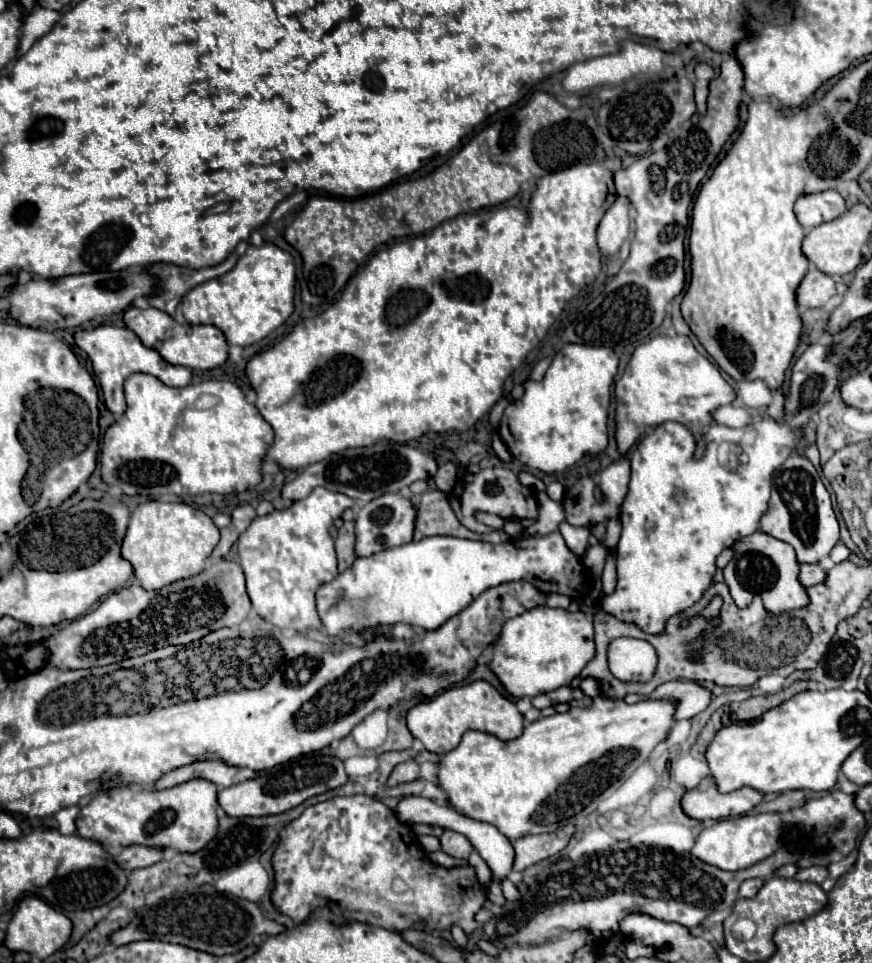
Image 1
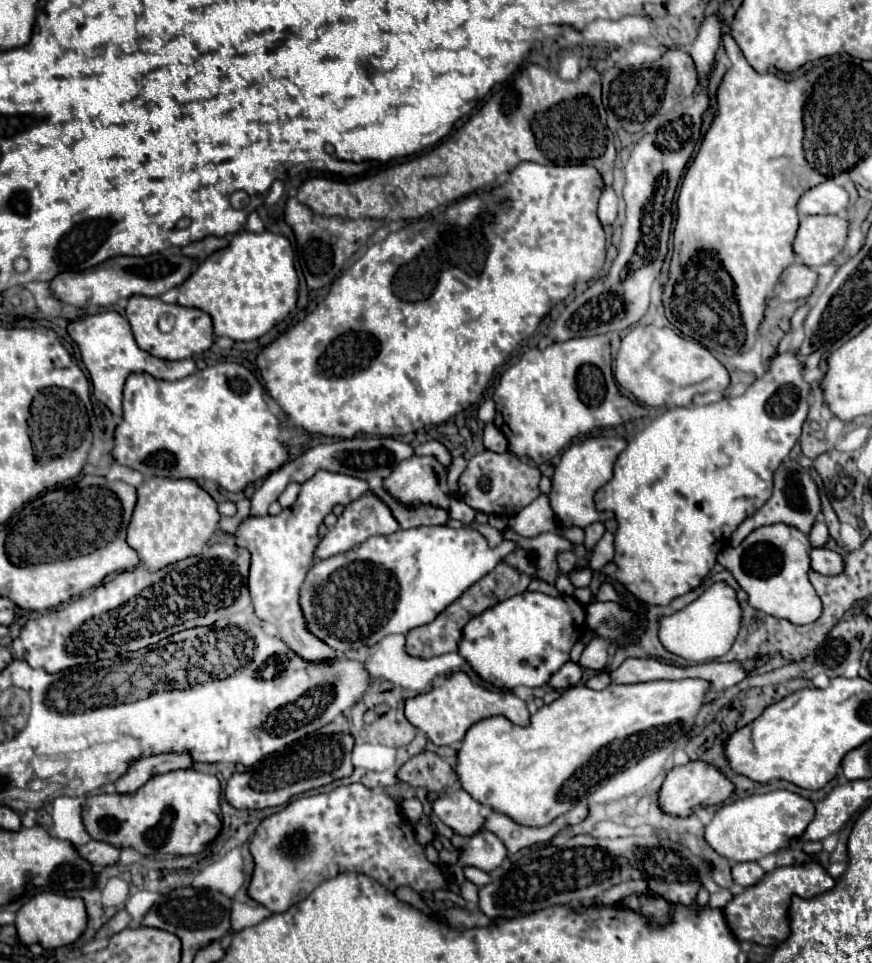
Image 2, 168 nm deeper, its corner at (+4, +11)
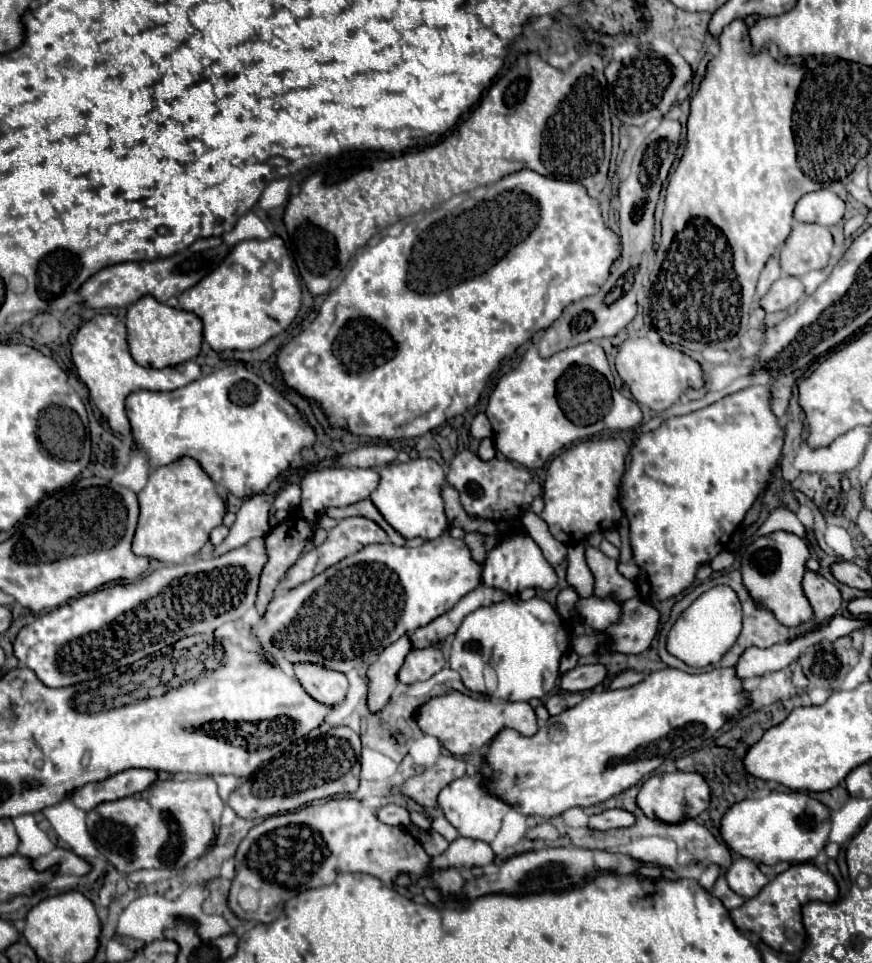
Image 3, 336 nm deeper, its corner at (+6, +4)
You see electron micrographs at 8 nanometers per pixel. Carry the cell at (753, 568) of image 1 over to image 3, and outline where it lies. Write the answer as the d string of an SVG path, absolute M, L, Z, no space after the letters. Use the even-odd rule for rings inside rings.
M774 531L766 537L758 537L742 555L740 573L742 573L744 587L748 589L756 605L760 609L774 613L774 617L784 627L798 627L814 619L812 605L806 599L802 589L802 577L806 573L808 559L810 559L810 549L806 541L786 531Z

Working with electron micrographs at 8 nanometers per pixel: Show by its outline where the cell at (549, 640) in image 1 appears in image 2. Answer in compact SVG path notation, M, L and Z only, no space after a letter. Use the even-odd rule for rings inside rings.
M522 592L474 616L462 630L458 654L466 658L474 674L496 688L538 688L570 660L570 650L580 638L580 628L584 628L584 608L576 598Z

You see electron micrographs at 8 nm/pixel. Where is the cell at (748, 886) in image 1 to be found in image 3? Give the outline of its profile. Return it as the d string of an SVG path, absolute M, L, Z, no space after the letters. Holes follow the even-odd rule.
M742 857L736 859L732 867L726 871L726 881L730 889L744 899L754 897L768 883L766 875L758 869L758 865Z

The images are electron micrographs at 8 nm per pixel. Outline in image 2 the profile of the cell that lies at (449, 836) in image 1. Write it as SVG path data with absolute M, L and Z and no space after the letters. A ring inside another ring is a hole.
M446 788L434 800L434 814L448 824L456 834L470 836L476 834L486 818L482 814L482 804L476 802L466 790L462 788Z

